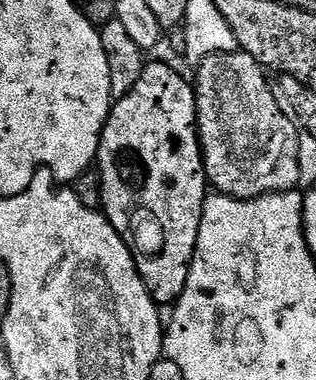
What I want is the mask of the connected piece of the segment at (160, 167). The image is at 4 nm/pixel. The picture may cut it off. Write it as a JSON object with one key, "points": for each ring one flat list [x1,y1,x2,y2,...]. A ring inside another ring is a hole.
{"points":[[148,61,141,72,141,80,137,80,137,84,133,84,131,91,112,105,111,115,107,118,103,135,99,138,97,169,99,179,103,185,102,213,106,214,113,224,113,228,117,228,121,240,125,240,125,244,137,264,137,272,141,276,141,280,145,280,145,288,151,293,151,299,158,305,175,303,181,296,181,292,185,292,185,280,189,280,189,268,195,255,197,236,201,228,201,212,209,193,207,173,203,167,203,149,199,146,199,121,197,120,197,108,195,107,194,85,188,79,186,82,173,67,166,66,163,62]]}

